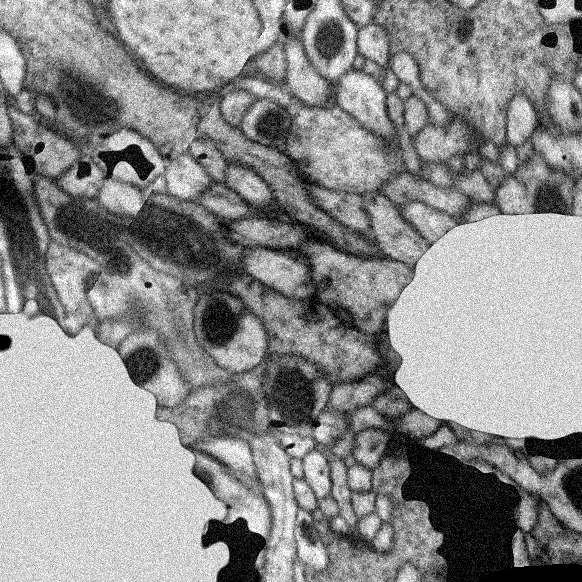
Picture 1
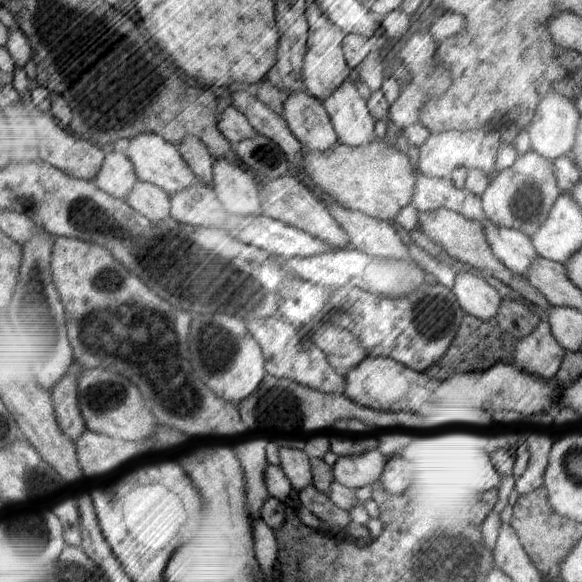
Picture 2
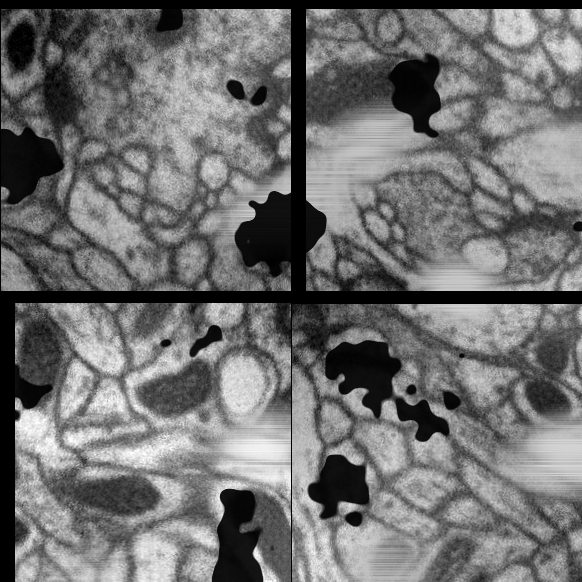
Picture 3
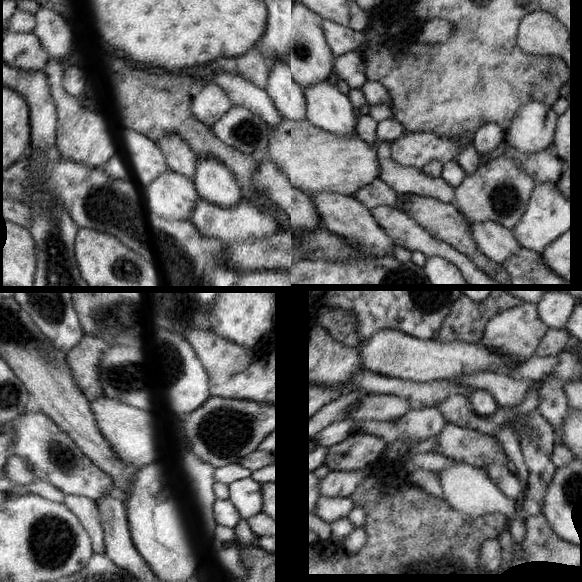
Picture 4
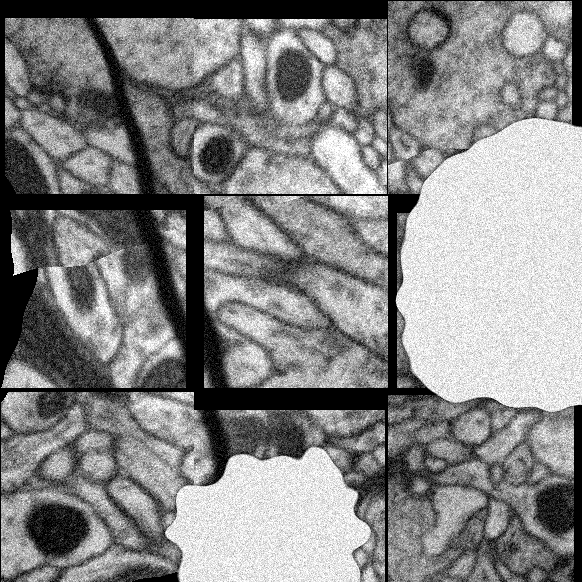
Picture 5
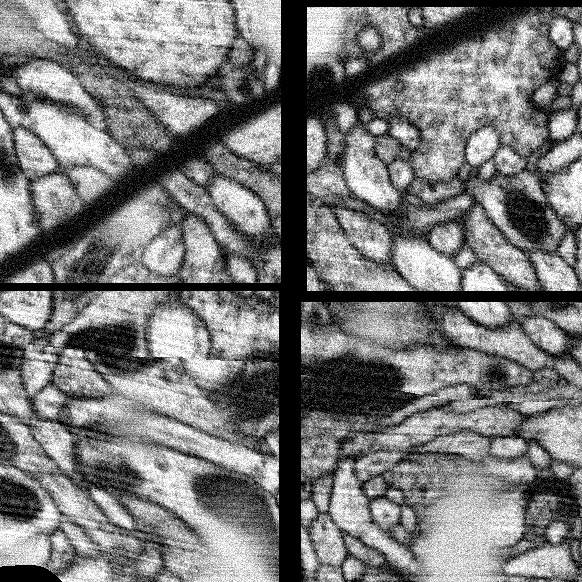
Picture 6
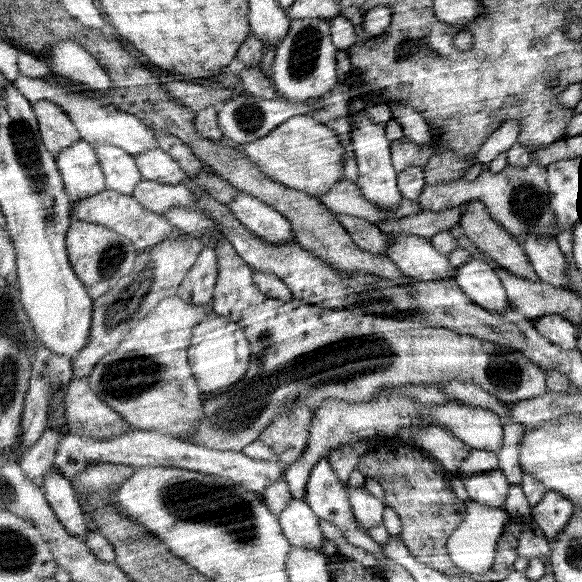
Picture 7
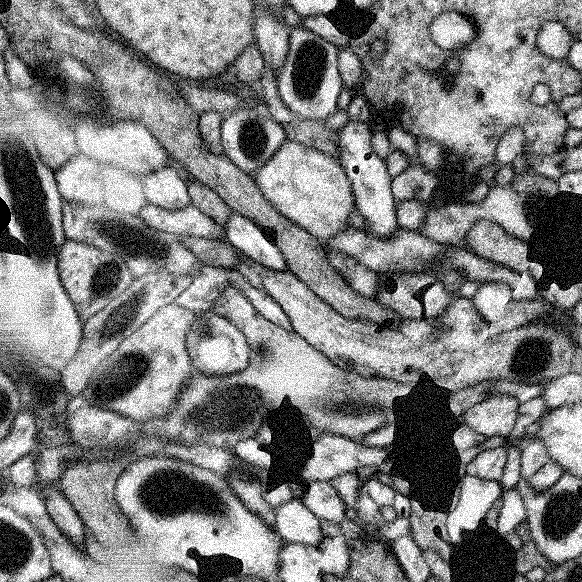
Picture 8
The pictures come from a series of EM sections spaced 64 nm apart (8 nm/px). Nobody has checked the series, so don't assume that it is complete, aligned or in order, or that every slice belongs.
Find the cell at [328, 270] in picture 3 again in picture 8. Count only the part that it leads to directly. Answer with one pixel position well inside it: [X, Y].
[298, 525]

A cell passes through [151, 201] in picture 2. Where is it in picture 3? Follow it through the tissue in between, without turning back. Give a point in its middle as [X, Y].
[385, 444]

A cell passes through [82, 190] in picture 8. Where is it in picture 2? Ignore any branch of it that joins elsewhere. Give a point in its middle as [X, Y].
[117, 175]

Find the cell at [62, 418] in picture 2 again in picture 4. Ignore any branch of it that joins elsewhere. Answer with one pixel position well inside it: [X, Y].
[81, 359]

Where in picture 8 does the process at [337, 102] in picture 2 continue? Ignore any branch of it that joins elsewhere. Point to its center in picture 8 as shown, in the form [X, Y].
[372, 185]

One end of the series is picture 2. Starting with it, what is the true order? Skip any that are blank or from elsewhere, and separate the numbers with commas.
2, 4, 1, 5, 8, 7, 6, 3

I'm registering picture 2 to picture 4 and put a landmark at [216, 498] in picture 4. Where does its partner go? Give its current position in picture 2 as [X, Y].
[271, 466]

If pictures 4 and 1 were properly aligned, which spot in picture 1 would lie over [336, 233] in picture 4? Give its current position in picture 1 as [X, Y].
[374, 232]

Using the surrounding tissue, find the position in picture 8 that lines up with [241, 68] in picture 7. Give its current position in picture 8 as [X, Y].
[240, 69]

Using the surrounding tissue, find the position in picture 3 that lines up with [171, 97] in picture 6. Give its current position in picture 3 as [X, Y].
[482, 365]

